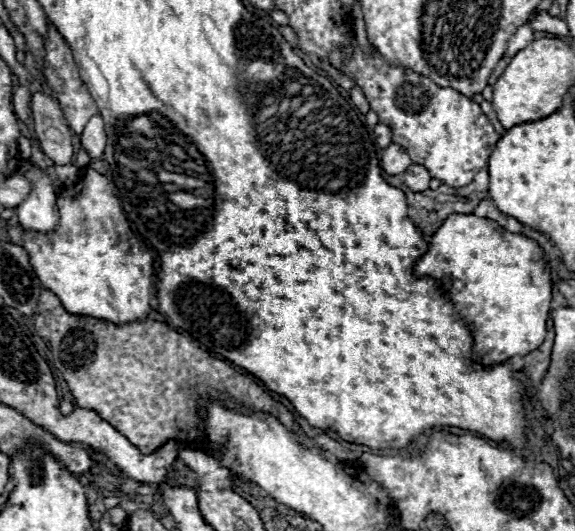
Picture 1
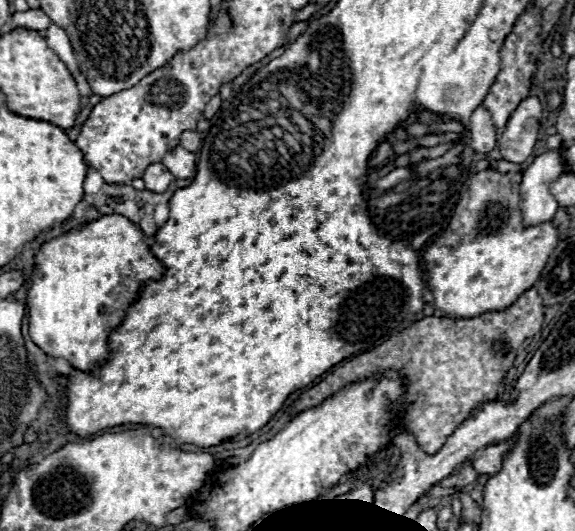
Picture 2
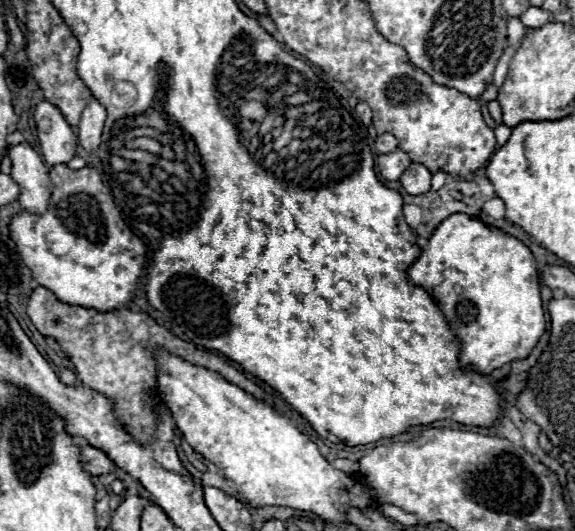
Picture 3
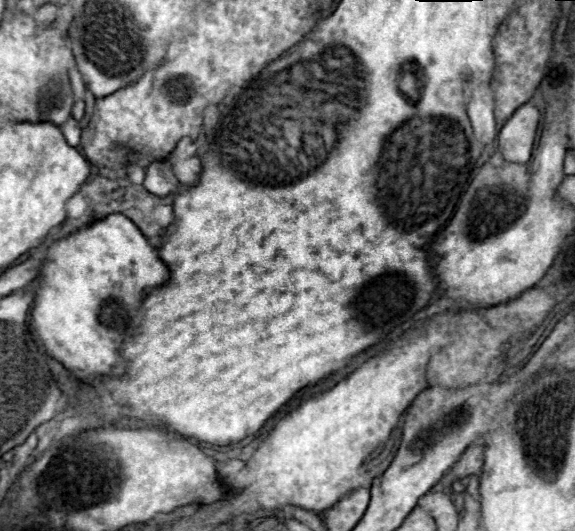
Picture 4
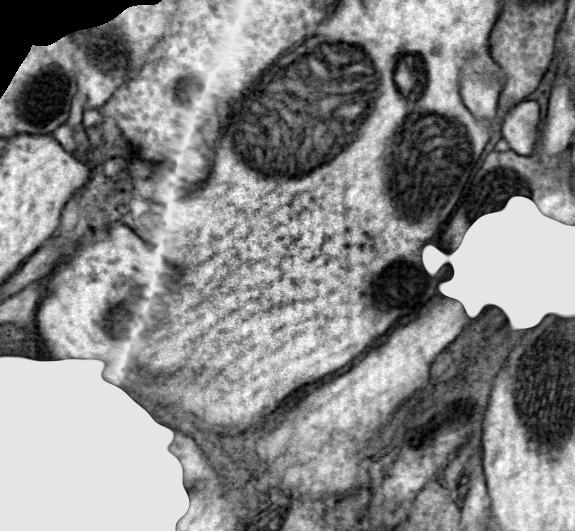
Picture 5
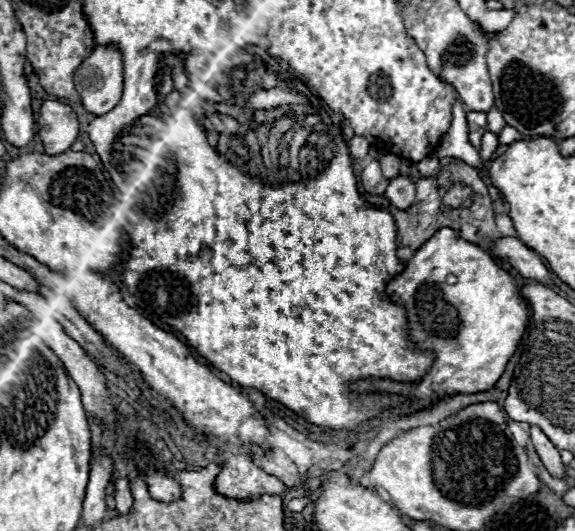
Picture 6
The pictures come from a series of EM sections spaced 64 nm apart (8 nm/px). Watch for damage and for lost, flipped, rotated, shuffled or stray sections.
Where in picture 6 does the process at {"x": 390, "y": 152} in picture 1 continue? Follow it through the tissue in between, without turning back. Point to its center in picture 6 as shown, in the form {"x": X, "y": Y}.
{"x": 373, "y": 182}

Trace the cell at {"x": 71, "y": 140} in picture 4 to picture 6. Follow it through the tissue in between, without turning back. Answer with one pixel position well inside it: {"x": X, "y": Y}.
{"x": 508, "y": 135}

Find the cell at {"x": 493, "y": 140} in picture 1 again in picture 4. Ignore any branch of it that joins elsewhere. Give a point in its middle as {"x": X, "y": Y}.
{"x": 234, "y": 33}

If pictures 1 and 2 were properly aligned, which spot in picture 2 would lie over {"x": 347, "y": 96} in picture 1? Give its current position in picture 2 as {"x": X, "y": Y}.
{"x": 227, "y": 96}

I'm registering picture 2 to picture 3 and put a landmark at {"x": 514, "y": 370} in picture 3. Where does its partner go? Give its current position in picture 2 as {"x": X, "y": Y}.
{"x": 60, "y": 370}

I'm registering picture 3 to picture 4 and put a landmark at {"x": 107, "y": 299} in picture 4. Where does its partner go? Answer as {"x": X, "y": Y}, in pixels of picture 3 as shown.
{"x": 467, "y": 299}

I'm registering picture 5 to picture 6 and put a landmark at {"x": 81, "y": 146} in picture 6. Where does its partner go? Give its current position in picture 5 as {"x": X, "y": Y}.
{"x": 499, "y": 146}

